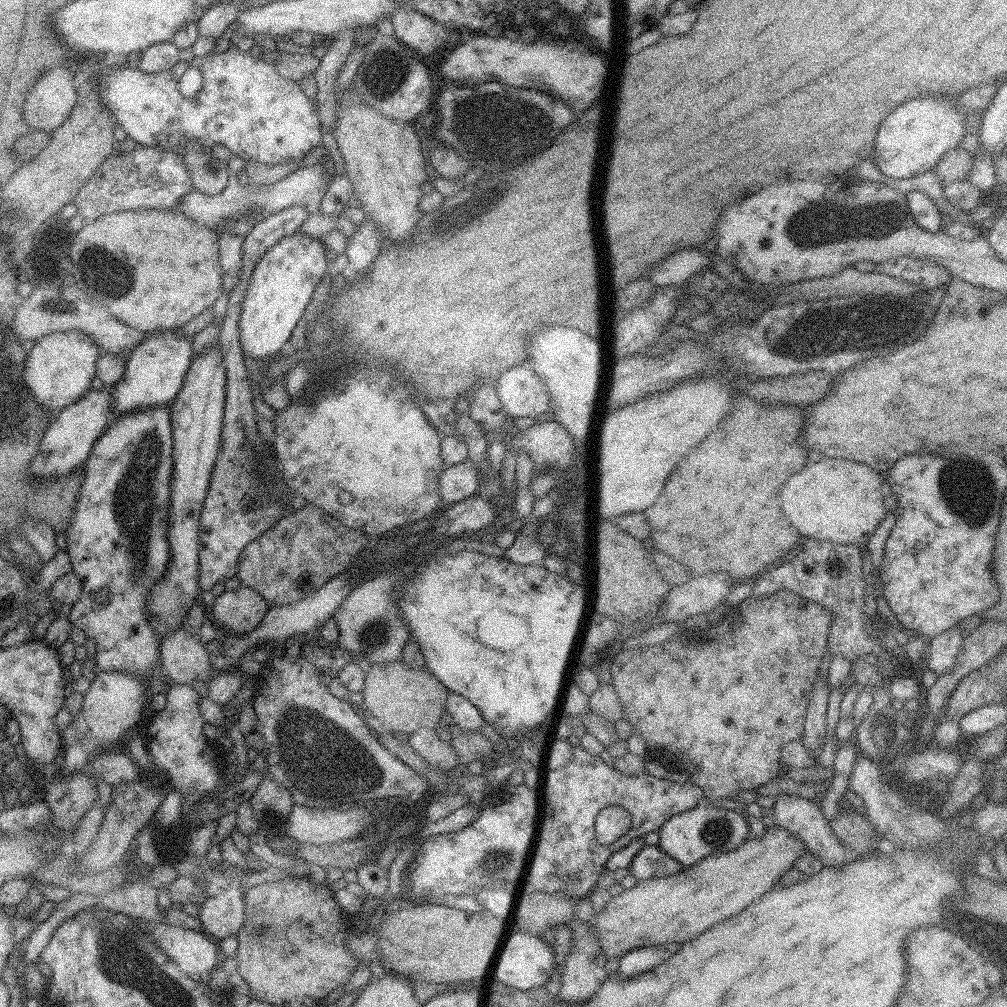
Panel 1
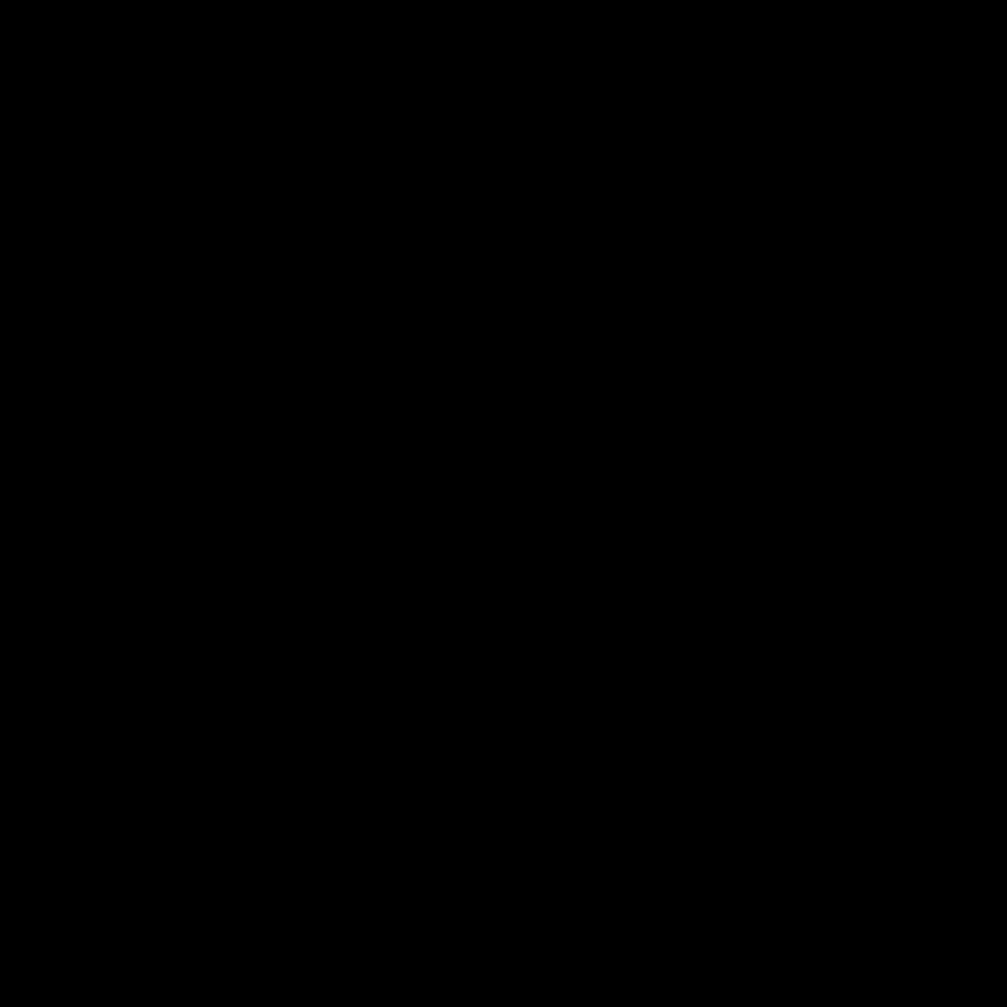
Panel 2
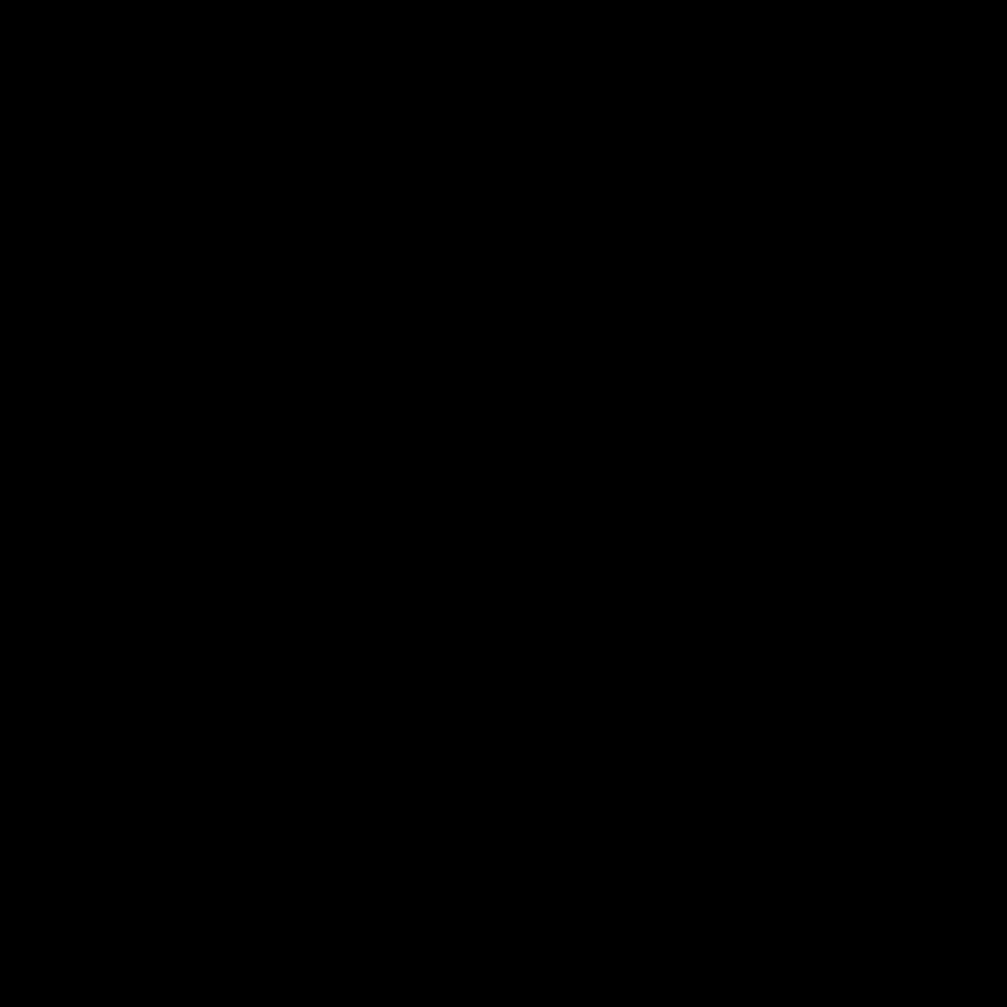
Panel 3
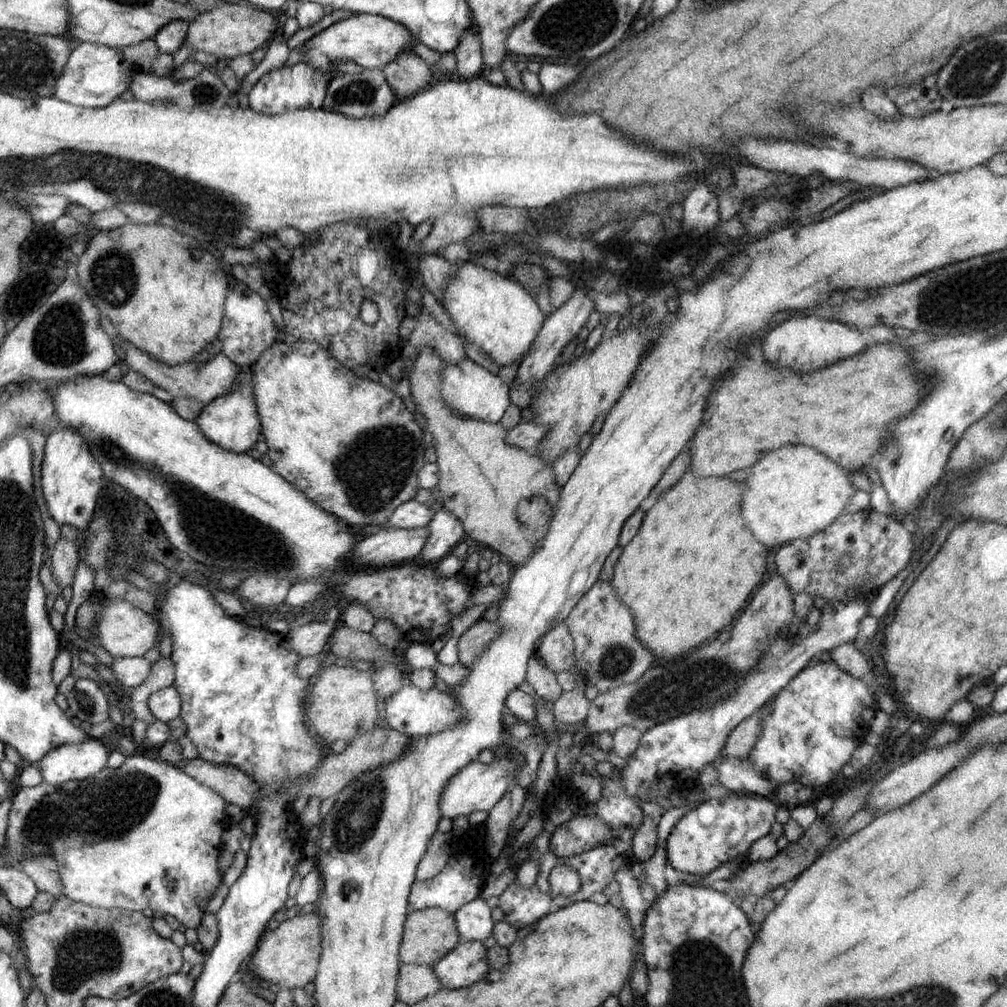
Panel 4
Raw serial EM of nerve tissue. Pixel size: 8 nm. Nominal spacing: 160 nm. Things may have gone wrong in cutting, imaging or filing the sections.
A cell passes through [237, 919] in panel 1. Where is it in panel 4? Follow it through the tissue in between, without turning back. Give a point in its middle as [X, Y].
[145, 835]

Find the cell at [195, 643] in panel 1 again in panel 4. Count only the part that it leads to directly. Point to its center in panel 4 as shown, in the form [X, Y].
[125, 631]

